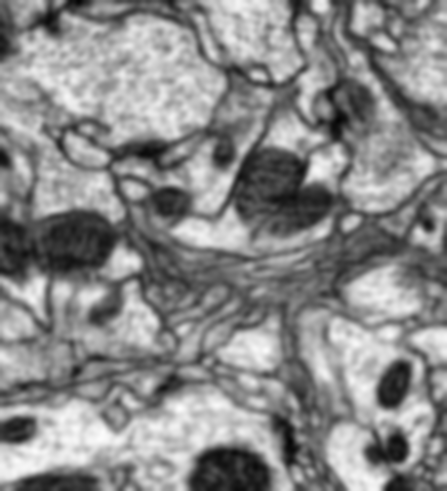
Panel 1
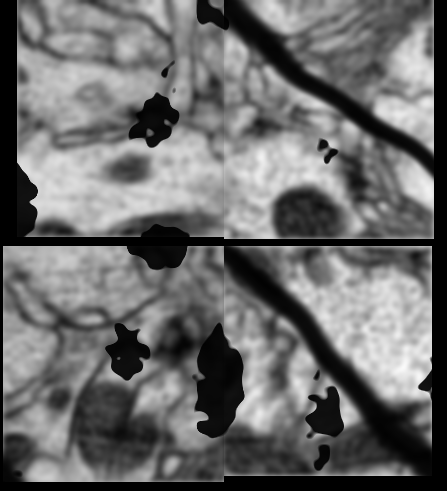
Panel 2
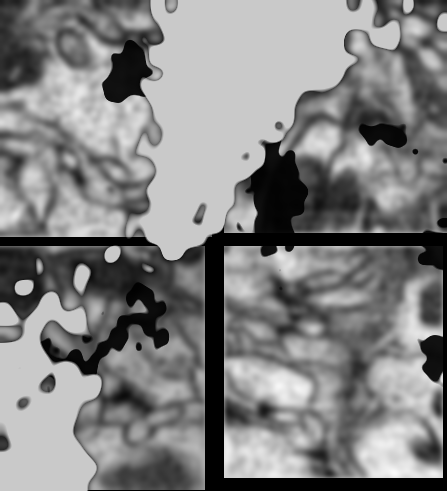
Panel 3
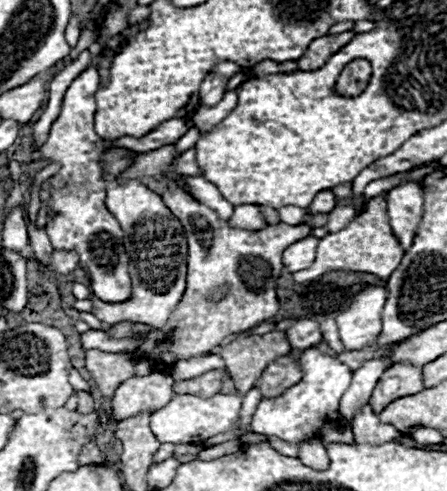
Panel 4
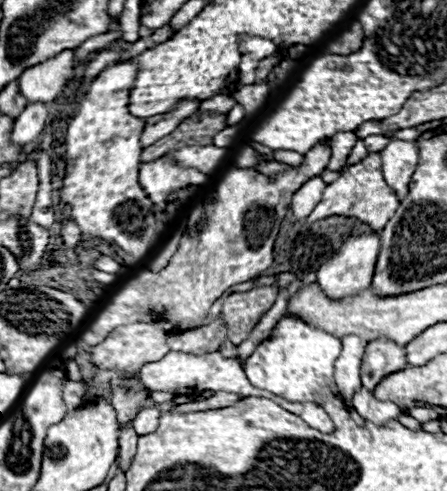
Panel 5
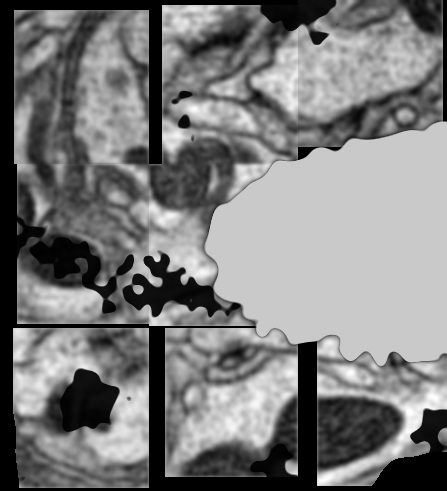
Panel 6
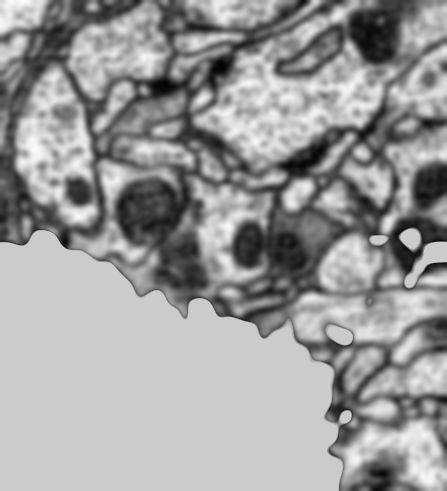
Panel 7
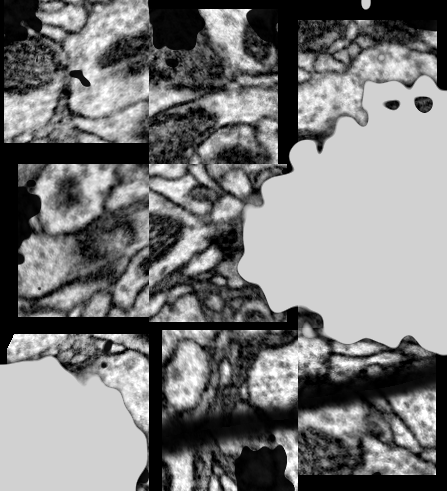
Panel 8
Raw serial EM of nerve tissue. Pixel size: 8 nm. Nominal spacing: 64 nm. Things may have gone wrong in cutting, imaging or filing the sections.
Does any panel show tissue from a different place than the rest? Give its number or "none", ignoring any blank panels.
none

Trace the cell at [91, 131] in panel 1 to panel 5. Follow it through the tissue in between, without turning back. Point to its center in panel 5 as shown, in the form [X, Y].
[234, 231]

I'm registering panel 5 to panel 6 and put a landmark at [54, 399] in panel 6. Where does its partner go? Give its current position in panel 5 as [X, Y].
[15, 437]

